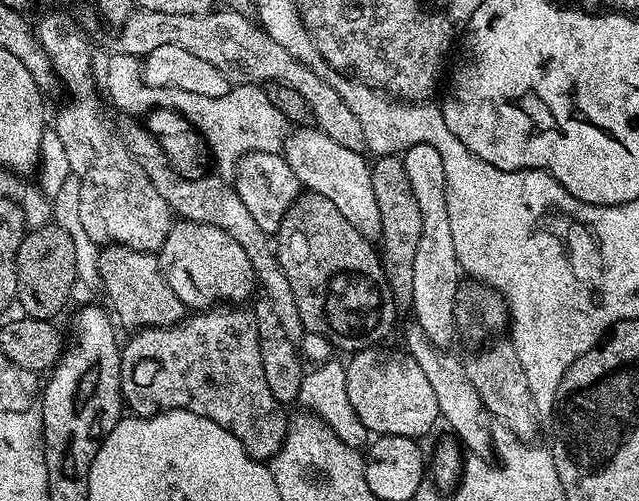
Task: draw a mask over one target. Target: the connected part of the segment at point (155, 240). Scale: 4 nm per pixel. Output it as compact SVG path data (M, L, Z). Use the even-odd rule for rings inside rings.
M70 16L66 21L60 21L60 25L38 25L38 36L40 46L46 51L46 55L52 64L52 72L57 78L73 93L76 98L69 105L64 105L60 109L60 114L56 117L54 132L61 140L62 147L65 148L66 156L70 167L81 181L81 195L79 196L79 214L82 217L82 224L86 227L86 232L90 238L96 241L97 245L103 247L109 243L125 245L138 251L156 253L166 243L166 235L170 231L174 214L172 209L154 191L154 183L146 179L146 171L138 167L138 163L130 155L130 151L124 146L124 138L119 132L116 133L108 126L108 121L104 118L104 113L100 110L100 101L92 92L98 89L98 81L92 78L92 65L88 60L92 57L92 49L88 46L88 41L76 30L77 22Z

